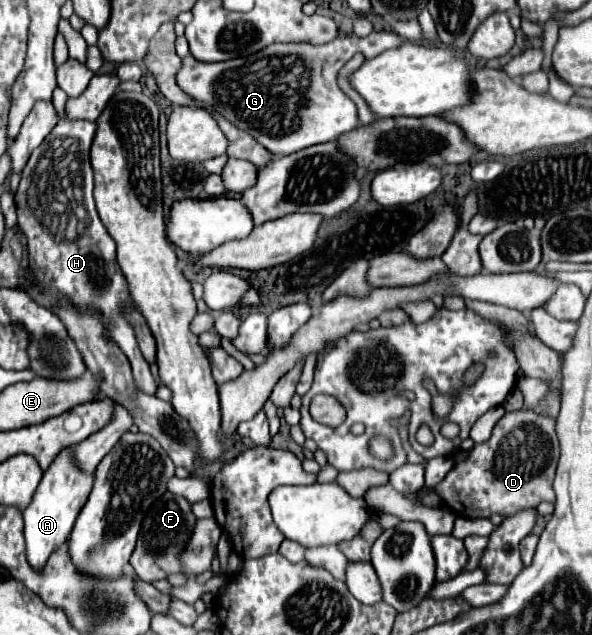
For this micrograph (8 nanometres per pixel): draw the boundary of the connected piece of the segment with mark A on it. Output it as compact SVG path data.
M66 447L60 451L54 459L54 463L44 471L44 477L34 493L34 499L30 501L30 507L24 511L24 535L26 535L26 557L28 563L36 569L40 569L50 553L60 547L68 537L74 527L74 521L86 503L90 491L94 485L94 473L82 471L74 463L72 447Z

